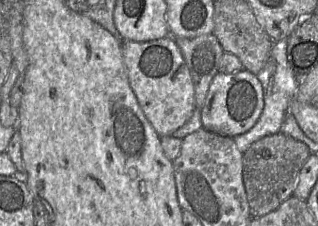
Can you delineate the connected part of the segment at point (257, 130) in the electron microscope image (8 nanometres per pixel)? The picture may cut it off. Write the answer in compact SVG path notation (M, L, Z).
M288 38L274 42L268 61L256 75L263 89L264 107L257 122L249 131L233 137L235 145L241 153L244 153L253 142L260 138L281 132L282 123L289 111L291 100L295 98L299 82L287 61L287 44Z

